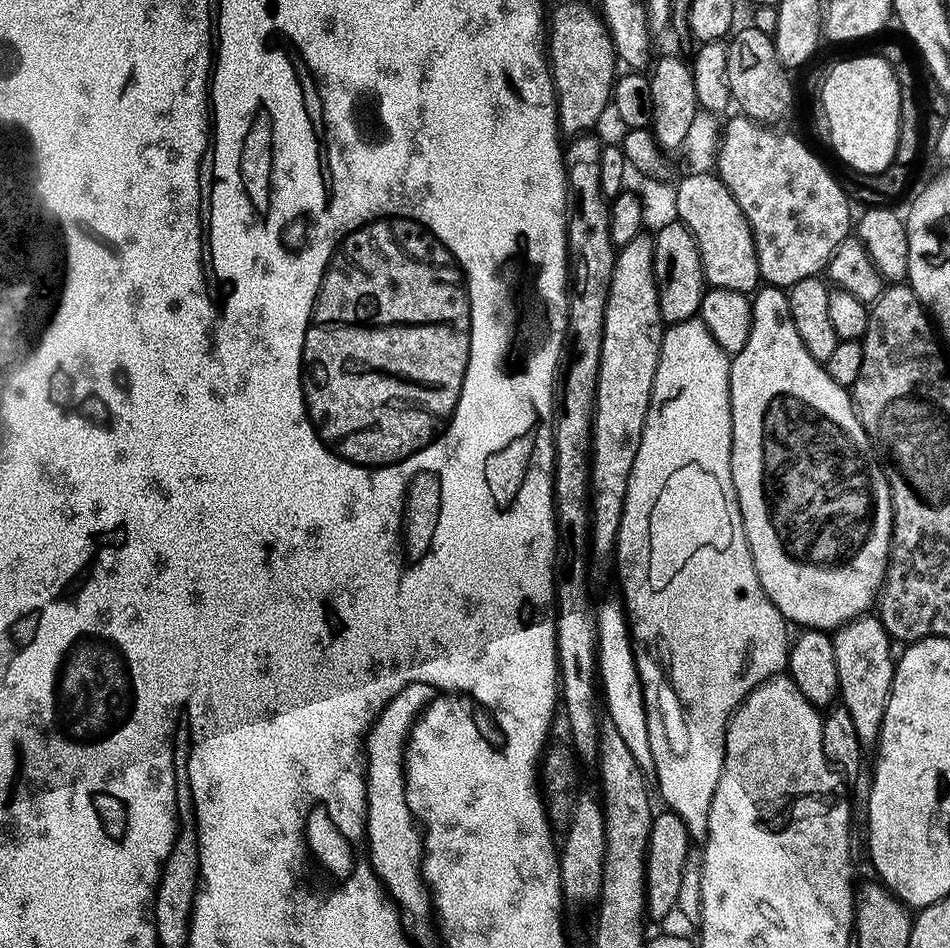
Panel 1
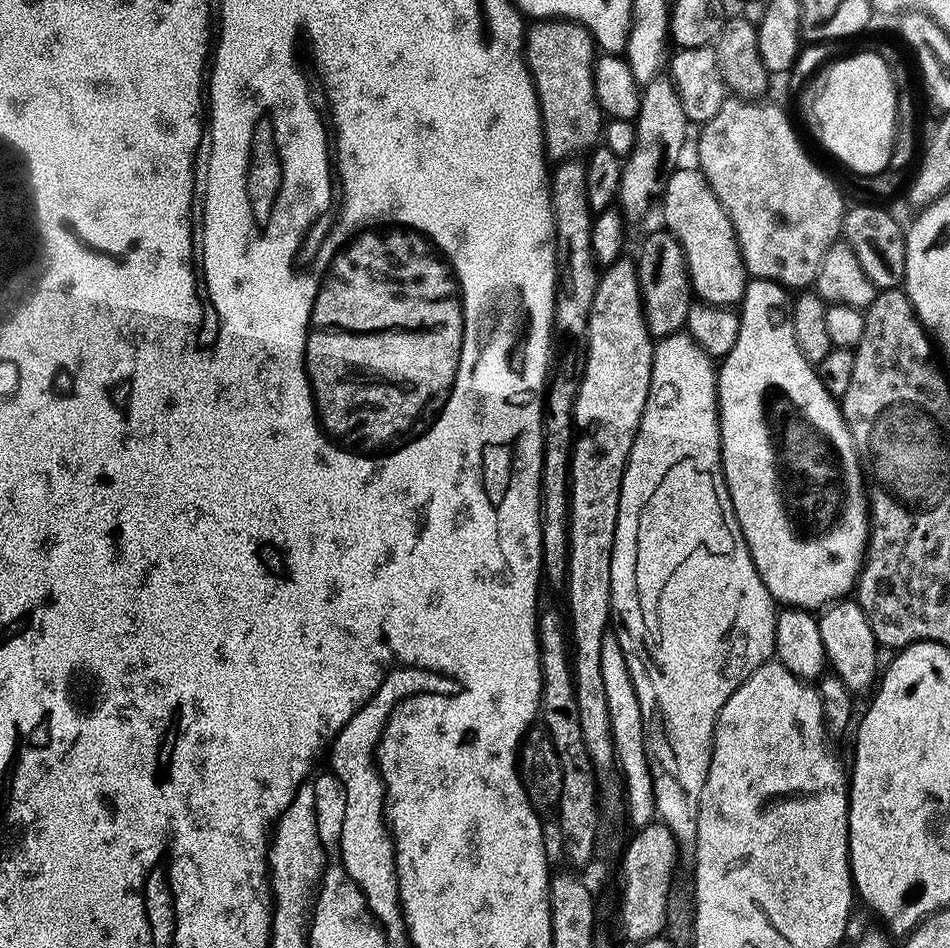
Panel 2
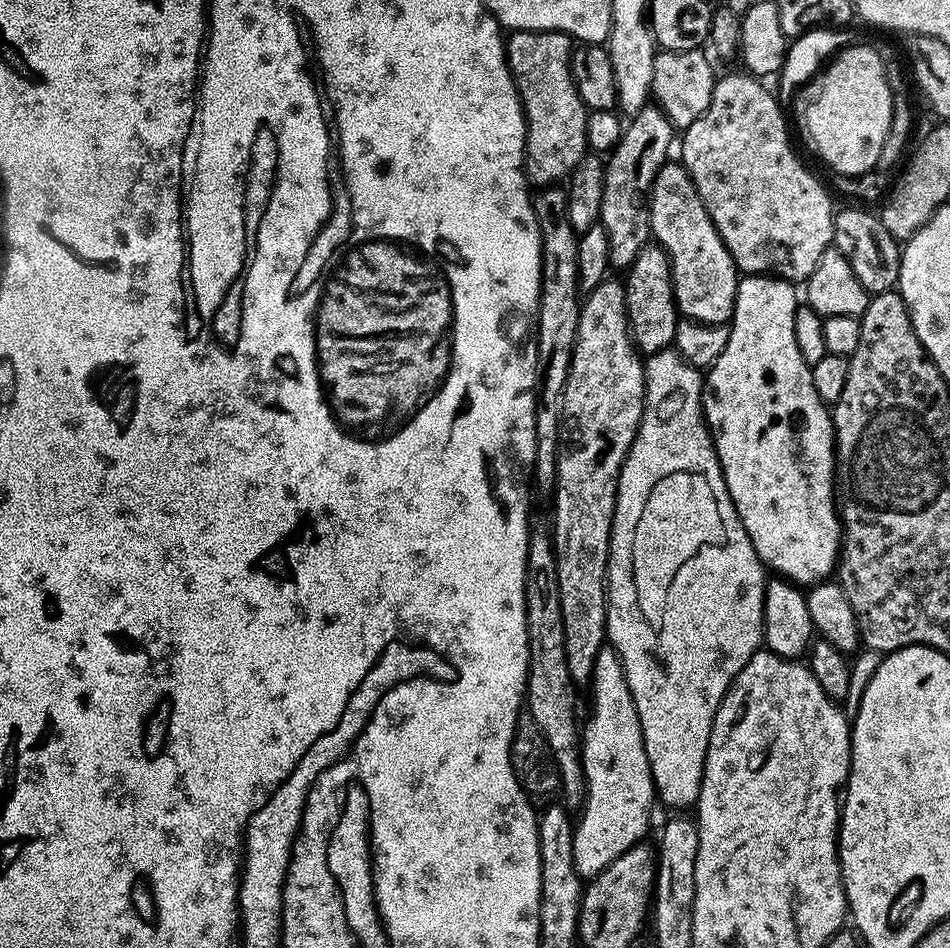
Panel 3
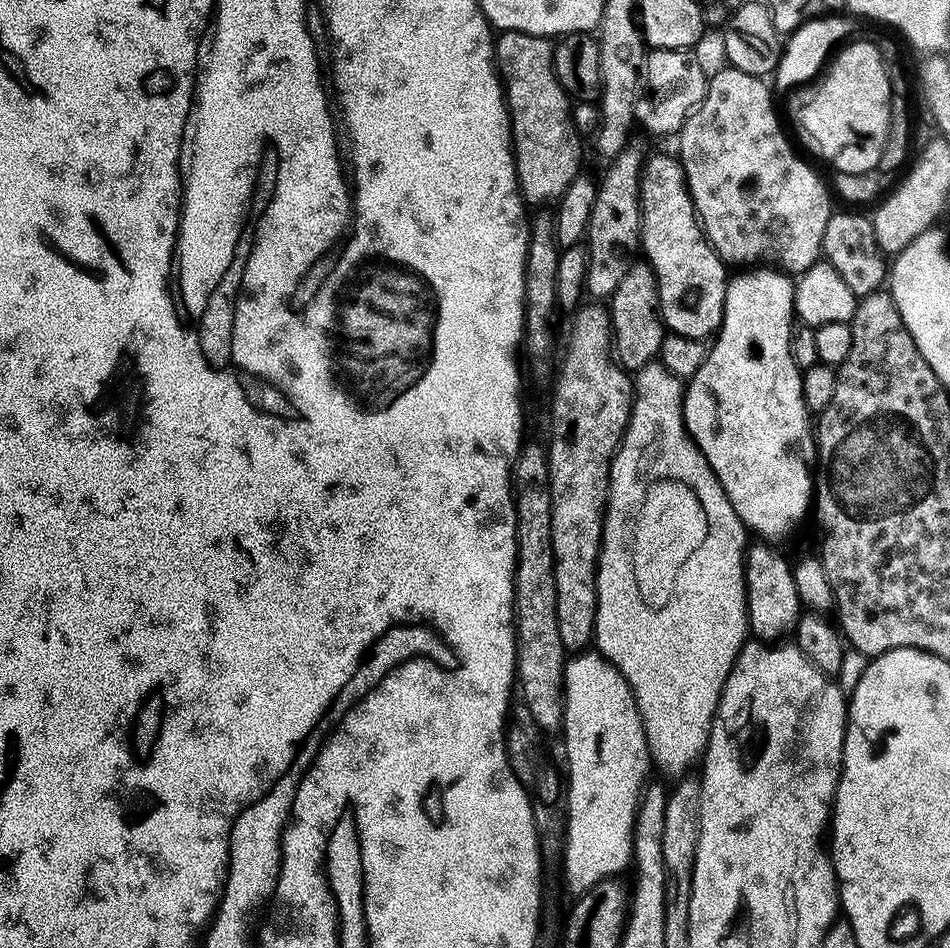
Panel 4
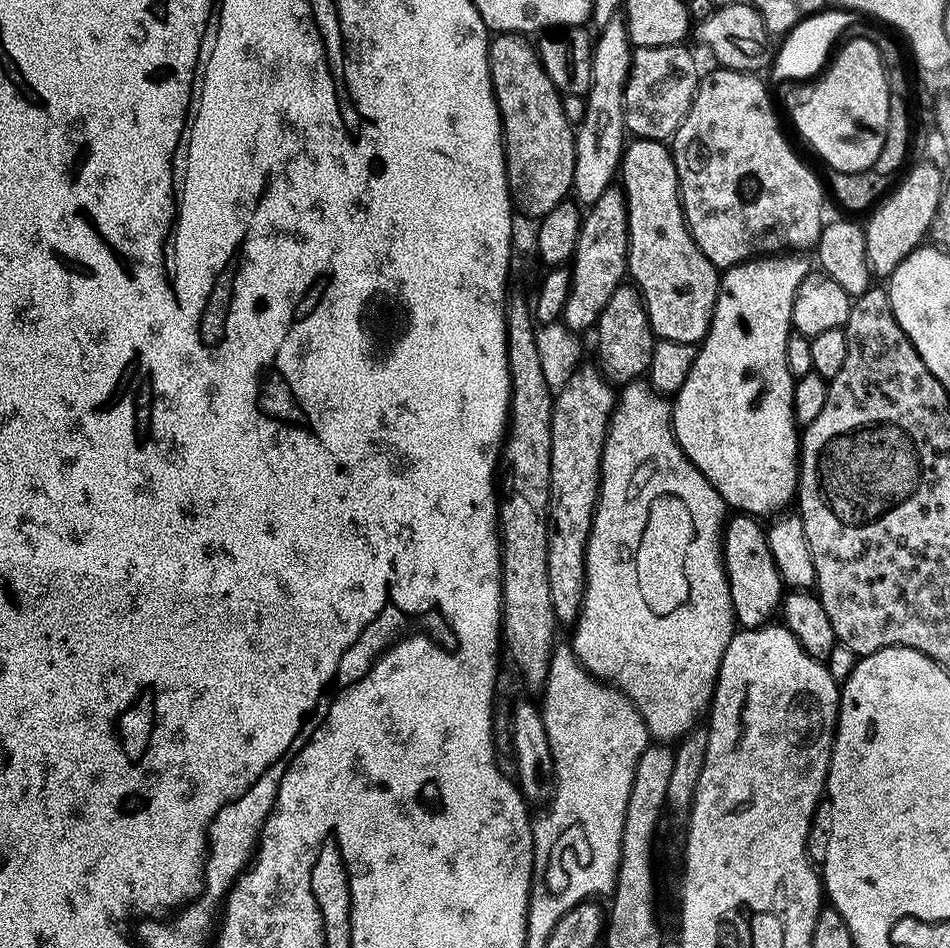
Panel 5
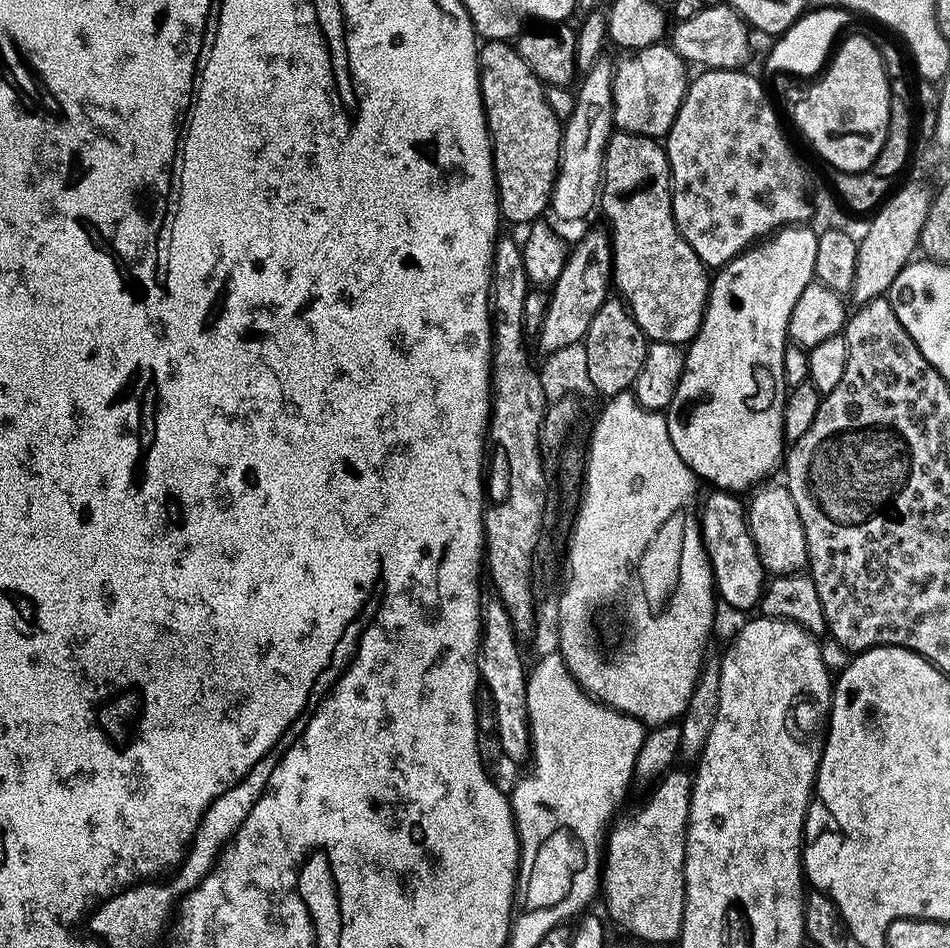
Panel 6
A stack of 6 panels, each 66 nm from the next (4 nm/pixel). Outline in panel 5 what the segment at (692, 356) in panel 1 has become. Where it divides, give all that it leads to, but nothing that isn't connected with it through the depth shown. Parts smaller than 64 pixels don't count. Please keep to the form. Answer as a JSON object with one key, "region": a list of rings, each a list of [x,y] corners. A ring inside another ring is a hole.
{"region":[[[637,378],[623,385],[618,392],[616,410],[612,414],[611,424],[608,425],[608,437],[600,459],[600,497],[596,503],[596,513],[592,519],[592,529],[586,546],[584,601],[580,607],[580,616],[574,625],[576,633],[570,637],[570,643],[585,670],[597,680],[603,680],[605,684],[619,688],[639,710],[649,733],[660,742],[679,741],[701,723],[702,717],[709,711],[712,694],[716,691],[716,679],[720,673],[722,658],[726,654],[726,646],[730,646],[730,638],[738,630],[727,571],[724,568],[724,556],[721,552],[722,533],[726,523],[724,512],[726,513],[726,505],[718,490],[710,486],[707,478],[689,462],[686,454],[678,446],[676,435],[672,432],[671,403],[657,392],[647,379]]]}

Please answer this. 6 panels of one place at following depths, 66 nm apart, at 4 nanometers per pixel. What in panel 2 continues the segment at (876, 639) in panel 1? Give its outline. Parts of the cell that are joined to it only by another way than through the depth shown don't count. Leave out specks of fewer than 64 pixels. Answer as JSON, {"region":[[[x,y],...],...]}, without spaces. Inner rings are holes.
{"region":[[[841,598],[825,607],[819,613],[818,621],[825,647],[827,663],[831,671],[846,682],[846,686],[854,694],[860,694],[873,687],[878,680],[876,667],[878,645],[874,638],[874,630],[870,626],[868,616],[862,606],[852,598]]]}

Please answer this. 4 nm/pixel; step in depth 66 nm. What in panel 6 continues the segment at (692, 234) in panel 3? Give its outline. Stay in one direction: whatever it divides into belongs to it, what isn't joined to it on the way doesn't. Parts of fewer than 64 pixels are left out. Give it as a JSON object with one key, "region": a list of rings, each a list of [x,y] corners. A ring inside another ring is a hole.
{"region":[[[613,131],[608,140],[608,147],[604,152],[603,185],[602,191],[599,194],[598,208],[599,211],[604,211],[604,216],[608,219],[609,225],[607,224],[607,227],[610,229],[612,238],[612,279],[614,281],[614,288],[615,291],[616,288],[620,291],[617,292],[619,299],[628,305],[634,322],[638,322],[638,326],[643,330],[649,341],[672,343],[679,346],[691,344],[702,326],[704,308],[708,304],[710,272],[709,269],[705,268],[704,263],[700,261],[698,254],[694,254],[690,242],[686,242],[686,238],[682,238],[682,234],[672,217],[672,175],[670,174],[670,162],[668,161],[665,145],[659,139],[651,136],[639,136],[633,132]]]}

